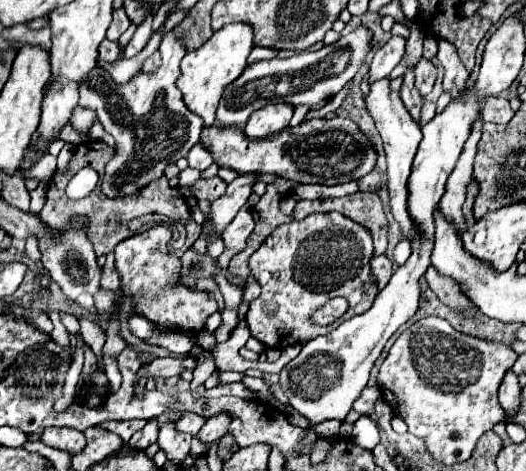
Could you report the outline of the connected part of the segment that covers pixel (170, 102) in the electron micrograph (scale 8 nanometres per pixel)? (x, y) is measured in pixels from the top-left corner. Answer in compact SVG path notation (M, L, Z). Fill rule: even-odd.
M168 32L162 38L160 54L162 54L162 64L160 64L160 68L156 72L146 74L146 72L140 70L126 84L116 84L110 78L110 74L106 70L102 70L102 68L92 68L90 76L86 76L86 80L82 82L78 106L94 110L96 118L100 120L104 130L108 134L112 134L114 140L116 140L114 156L112 156L112 160L108 160L108 164L104 168L104 176L100 178L100 190L102 190L104 196L110 196L110 198L136 196L142 188L146 188L146 184L152 184L154 180L162 178L164 168L168 164L176 164L180 158L184 158L200 138L202 126L204 126L202 118L186 108L186 104L182 102L182 94L176 88L176 78L180 76L180 58L186 54L184 38L176 36L174 32Z

